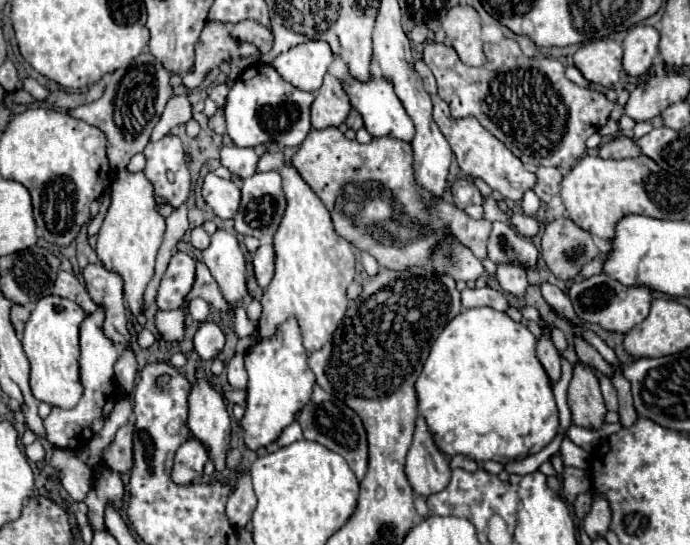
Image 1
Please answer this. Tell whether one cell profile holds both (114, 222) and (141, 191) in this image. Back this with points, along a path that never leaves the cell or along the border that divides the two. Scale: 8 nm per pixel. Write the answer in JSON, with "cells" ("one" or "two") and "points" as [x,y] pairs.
{"cells":"one","points":[[127,204]]}

